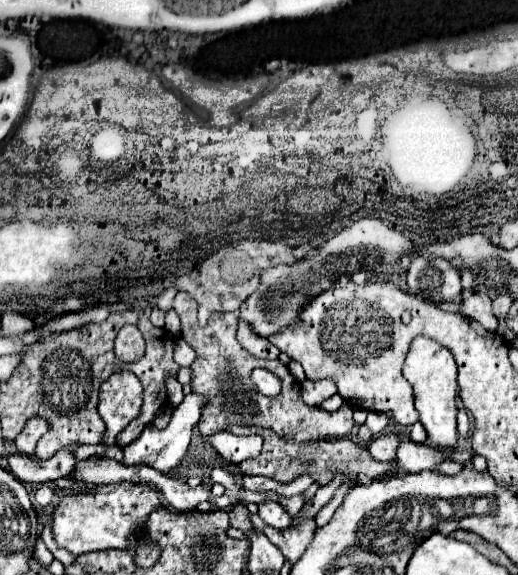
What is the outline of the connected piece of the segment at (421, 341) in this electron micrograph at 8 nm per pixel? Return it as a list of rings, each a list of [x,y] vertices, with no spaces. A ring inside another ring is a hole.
[[[417,336],[409,346],[409,352],[403,364],[403,376],[413,386],[415,408],[421,416],[421,424],[429,434],[429,444],[441,446],[441,448],[455,448],[457,446],[457,426],[455,426],[457,364],[453,354],[439,342],[425,336]]]

